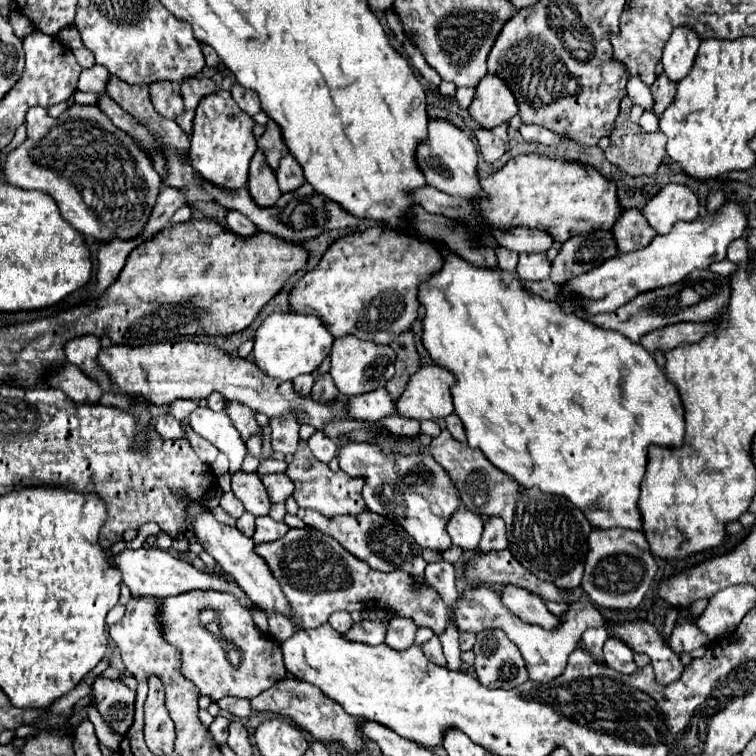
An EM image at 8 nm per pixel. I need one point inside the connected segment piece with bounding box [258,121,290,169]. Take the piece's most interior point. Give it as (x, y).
(272, 144)

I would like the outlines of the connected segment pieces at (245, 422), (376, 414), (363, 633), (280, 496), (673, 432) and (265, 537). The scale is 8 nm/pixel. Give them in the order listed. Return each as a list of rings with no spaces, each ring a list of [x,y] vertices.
[[[228,403],[226,413],[232,419],[232,423],[236,425],[236,429],[244,435],[244,439],[248,439],[252,433],[260,431],[250,407],[244,407],[242,403]]]
[[[384,387],[372,391],[368,395],[350,397],[348,407],[350,407],[350,417],[354,417],[354,419],[382,421],[384,417],[396,415],[396,399],[392,399]]]
[[[390,611],[386,619],[380,619],[380,621],[362,619],[360,623],[352,625],[352,629],[346,633],[346,639],[368,643],[368,645],[380,645],[384,643],[384,635],[388,631],[388,623],[392,617],[396,617],[396,611]]]
[[[284,473],[264,475],[262,483],[264,483],[264,487],[266,487],[272,503],[284,503],[294,493],[294,483]]]
[[[448,253],[444,257],[446,257],[444,267],[438,273],[434,273],[430,281],[424,283],[424,287],[420,287],[420,303],[426,307],[426,315],[422,321],[424,325],[422,343],[428,349],[434,363],[446,367],[458,379],[458,383],[452,387],[454,413],[458,413],[458,417],[464,423],[468,445],[478,447],[490,459],[492,465],[496,465],[500,471],[516,479],[516,483],[520,483],[522,487],[538,487],[544,493],[566,497],[572,505],[584,511],[592,527],[636,529],[636,491],[640,491],[640,481],[646,473],[648,447],[652,445],[682,447],[684,441],[686,433],[684,407],[680,393],[676,391],[676,385],[666,377],[666,373],[656,365],[654,357],[640,343],[632,343],[628,337],[610,329],[600,329],[576,315],[566,315],[560,311],[560,307],[554,301],[544,301],[538,299],[536,295],[530,295],[528,291],[522,291],[516,273],[508,273],[502,269],[484,271],[482,267],[466,263],[454,253],[452,255]]]
[[[256,517],[256,533],[254,543],[272,543],[274,539],[280,539],[286,535],[290,527],[284,521],[274,521],[272,517]]]

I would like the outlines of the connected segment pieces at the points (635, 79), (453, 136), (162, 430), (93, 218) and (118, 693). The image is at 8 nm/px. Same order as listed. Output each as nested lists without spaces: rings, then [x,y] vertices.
[[[640,75],[630,77],[630,81],[628,81],[628,97],[632,99],[634,105],[640,105],[644,111],[652,111],[652,93],[642,83]]]
[[[430,119],[428,121],[428,137],[416,147],[416,165],[426,177],[426,185],[432,185],[448,195],[456,195],[462,199],[476,199],[482,195],[476,175],[478,153],[472,139],[458,129],[454,123],[446,119]]]
[[[160,415],[156,419],[156,431],[166,439],[180,439],[184,437],[184,429],[180,427],[180,421],[172,415]]]
[[[72,105],[54,119],[48,115],[48,109],[32,107],[26,113],[26,131],[26,141],[16,147],[4,163],[6,181],[10,185],[52,195],[58,203],[60,215],[84,237],[110,243],[112,239],[136,239],[144,231],[160,195],[162,177],[156,173],[150,155],[142,151],[128,133],[120,131],[108,115],[104,115],[96,105]]]
[[[96,679],[92,685],[96,709],[102,719],[120,735],[128,731],[134,719],[136,693],[122,685],[118,679]]]

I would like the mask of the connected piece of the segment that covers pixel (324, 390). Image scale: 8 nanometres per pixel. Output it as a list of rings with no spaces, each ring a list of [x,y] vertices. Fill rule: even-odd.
[[[330,373],[318,375],[318,379],[314,381],[314,387],[312,387],[312,395],[316,399],[320,399],[320,401],[330,401],[330,399],[338,399],[340,397]]]

